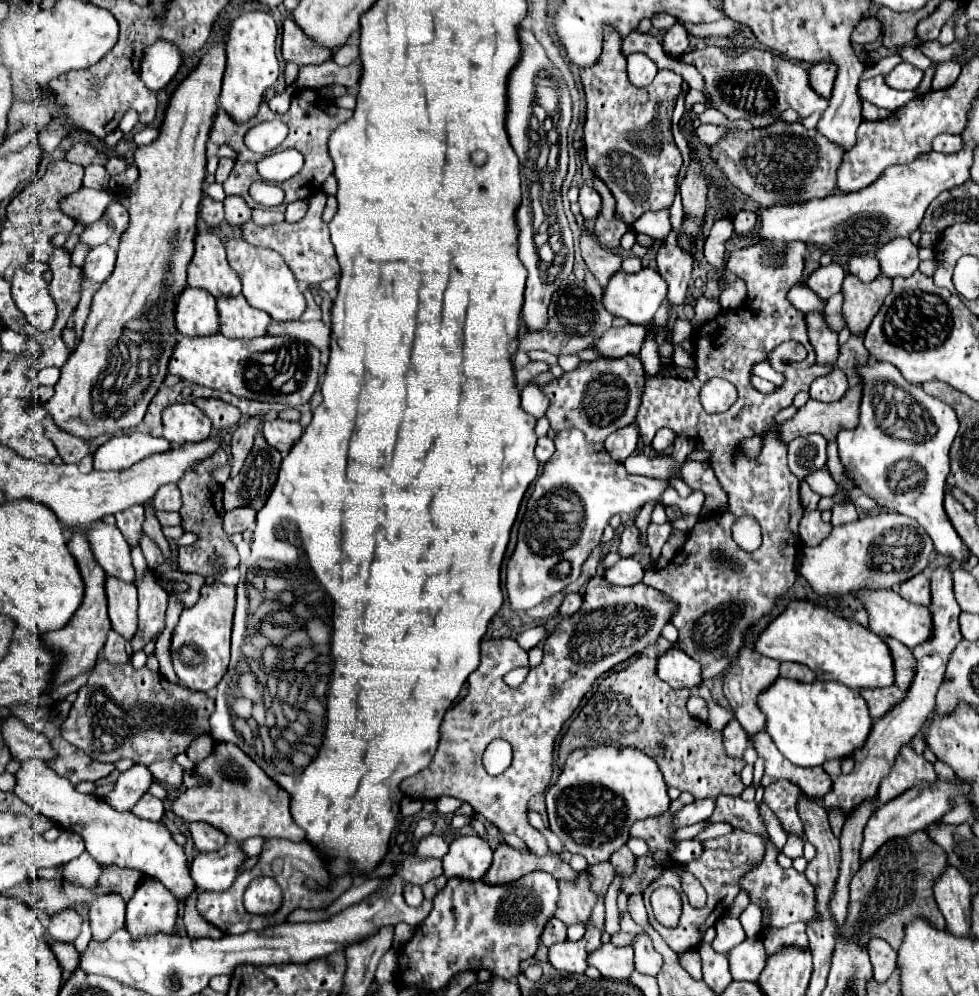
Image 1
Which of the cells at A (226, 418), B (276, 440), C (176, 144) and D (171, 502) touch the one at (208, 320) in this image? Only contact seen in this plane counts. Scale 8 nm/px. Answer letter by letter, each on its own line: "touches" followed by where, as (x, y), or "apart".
A: apart
B: apart
C: touches (175, 309)
D: apart

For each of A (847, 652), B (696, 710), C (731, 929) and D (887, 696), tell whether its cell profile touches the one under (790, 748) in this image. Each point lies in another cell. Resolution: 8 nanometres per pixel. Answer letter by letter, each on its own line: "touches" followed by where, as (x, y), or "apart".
A: touches (840, 683)
B: apart
C: apart
D: touches (866, 705)

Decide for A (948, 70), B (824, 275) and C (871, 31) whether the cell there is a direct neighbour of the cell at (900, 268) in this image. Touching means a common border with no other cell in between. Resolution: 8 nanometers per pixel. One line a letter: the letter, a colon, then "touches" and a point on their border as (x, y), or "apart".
A: apart
B: apart
C: apart

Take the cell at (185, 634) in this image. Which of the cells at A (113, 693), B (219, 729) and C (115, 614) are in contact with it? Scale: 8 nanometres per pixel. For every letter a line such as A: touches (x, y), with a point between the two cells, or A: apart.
A: touches (194, 689)
B: touches (222, 677)
C: apart

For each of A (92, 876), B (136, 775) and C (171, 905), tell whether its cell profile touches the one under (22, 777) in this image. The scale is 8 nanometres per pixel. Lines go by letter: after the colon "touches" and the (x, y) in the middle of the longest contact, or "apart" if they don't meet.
A: touches (93, 857)
B: touches (115, 807)
C: touches (165, 887)

